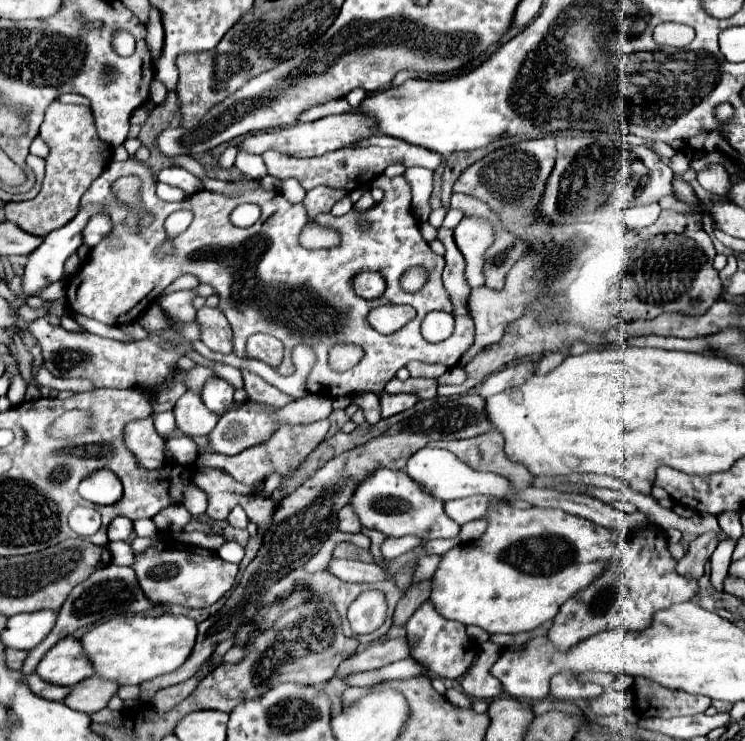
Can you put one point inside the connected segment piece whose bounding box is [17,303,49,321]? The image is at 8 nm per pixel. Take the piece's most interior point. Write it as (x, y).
(26, 312)

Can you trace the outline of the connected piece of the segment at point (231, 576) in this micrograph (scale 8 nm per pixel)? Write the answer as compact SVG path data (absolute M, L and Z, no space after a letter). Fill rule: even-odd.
M161 539L147 551L135 555L133 571L137 575L141 591L151 603L183 605L191 609L209 607L219 601L231 589L237 577L237 565L225 563L217 553L199 547L183 547L179 541L173 539Z

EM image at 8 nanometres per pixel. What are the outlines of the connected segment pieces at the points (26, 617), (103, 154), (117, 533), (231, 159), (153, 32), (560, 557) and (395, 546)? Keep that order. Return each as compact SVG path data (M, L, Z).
M37 611L37 613L17 613L7 619L5 629L1 631L1 643L13 649L33 649L47 633L53 629L57 619L55 611Z
M55 99L47 107L39 137L49 147L43 187L39 195L31 201L7 203L5 213L7 213L7 221L17 223L17 227L25 229L31 235L45 237L49 231L63 227L65 223L69 223L69 219L73 219L73 215L77 215L79 199L105 169L107 161L111 159L109 157L111 147L97 137L93 125L93 113L89 107L63 105L59 99Z
M117 517L109 523L109 541L127 541L133 531L133 521L127 517Z
M235 145L227 147L225 153L219 155L219 167L221 167L221 169L229 169L229 167L233 167L233 163L235 163L235 155L237 155L237 147L235 147Z
M152 7L150 11L149 23L147 23L146 28L147 48L152 59L155 61L161 56L164 46L164 30L161 23L161 14L156 7Z
M467 497L444 503L447 516L460 526L464 521L472 520L472 516L483 516L489 519L489 527L477 545L459 545L441 555L439 567L431 579L433 587L429 595L433 607L445 619L453 619L463 625L477 625L487 633L531 631L553 619L559 607L577 591L585 589L597 575L601 575L605 563L613 559L613 555L627 543L627 533L599 527L589 519L573 517L559 509L515 509L511 505L491 507L491 501L493 497Z
M399 537L399 539L385 539L381 543L381 553L383 553L383 559L393 559L397 555L403 555L407 551L411 551L413 547L417 547L421 543L419 537Z

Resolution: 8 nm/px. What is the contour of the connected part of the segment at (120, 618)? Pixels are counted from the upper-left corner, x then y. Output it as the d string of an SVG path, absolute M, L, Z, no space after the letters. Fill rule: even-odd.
M121 613L97 623L91 631L79 637L79 643L99 679L113 679L119 685L139 685L181 667L195 645L195 637L197 623L183 615L165 613L159 617L146 617Z

